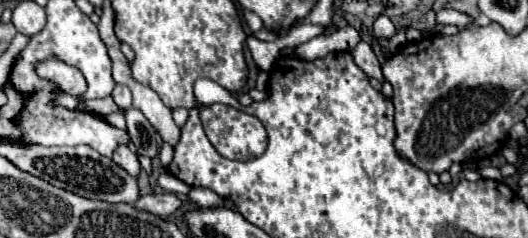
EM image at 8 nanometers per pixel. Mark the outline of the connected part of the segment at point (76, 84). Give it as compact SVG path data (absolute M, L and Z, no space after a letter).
M49 57L45 61L35 63L35 73L41 79L55 83L63 93L67 93L71 97L81 97L87 91L87 81L85 81L83 73L77 67L67 65L65 61L61 61L57 57Z

